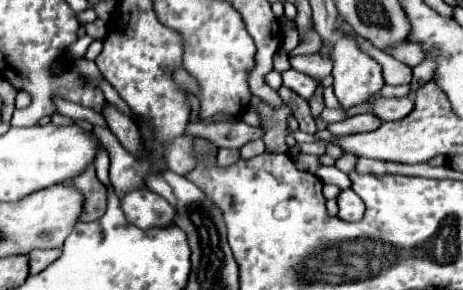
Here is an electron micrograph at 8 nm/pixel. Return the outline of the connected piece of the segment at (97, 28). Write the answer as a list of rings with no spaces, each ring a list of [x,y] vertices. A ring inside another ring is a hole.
[[[97,19],[95,22],[84,24],[86,33],[93,39],[99,40],[107,35],[107,22]]]

